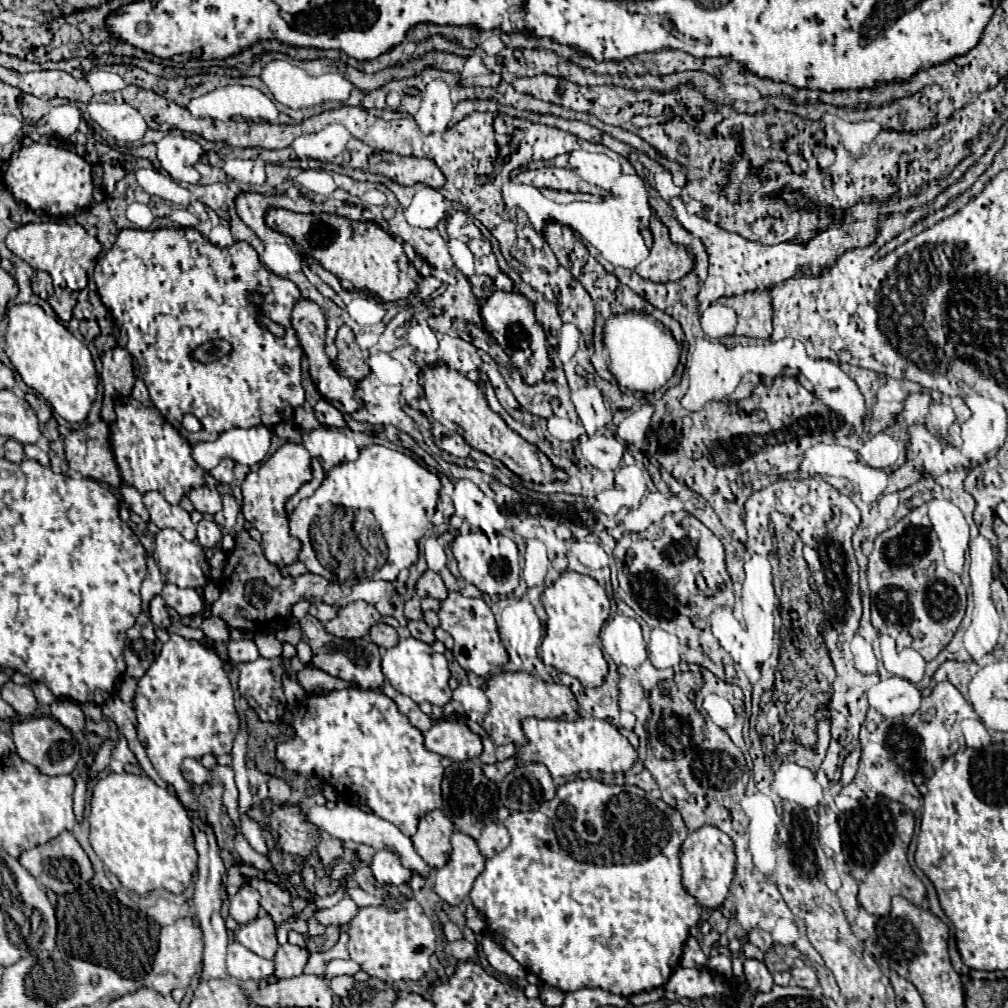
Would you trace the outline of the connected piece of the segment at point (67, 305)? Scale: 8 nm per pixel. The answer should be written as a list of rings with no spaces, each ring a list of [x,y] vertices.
[[[55,287],[54,293],[49,297],[48,302],[61,321],[68,322],[73,317],[72,311],[77,301],[72,297],[69,290]]]

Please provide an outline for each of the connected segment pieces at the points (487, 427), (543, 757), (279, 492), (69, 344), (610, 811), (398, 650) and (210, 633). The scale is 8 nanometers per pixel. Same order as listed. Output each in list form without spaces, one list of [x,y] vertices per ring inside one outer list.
[[[444,363],[434,367],[424,367],[422,389],[424,389],[426,401],[430,403],[434,419],[440,421],[448,417],[450,421],[454,421],[458,429],[462,429],[462,437],[470,447],[486,453],[492,459],[502,461],[512,473],[516,473],[524,481],[532,481],[532,483],[552,481],[554,467],[550,459],[536,445],[524,441],[516,431],[512,431],[504,423],[504,419],[488,407],[482,389],[476,383],[472,383],[468,377],[464,377],[456,369],[448,369],[448,365]]]
[[[578,717],[576,721],[566,719],[524,719],[522,731],[526,735],[526,745],[516,749],[518,763],[542,763],[548,767],[552,777],[574,777],[584,771],[604,771],[620,773],[634,765],[638,753],[628,743],[620,731],[604,719]]]
[[[284,443],[268,461],[264,461],[258,467],[258,471],[248,473],[242,483],[242,495],[244,495],[242,515],[246,521],[252,523],[254,529],[258,529],[262,533],[260,545],[264,549],[264,557],[268,557],[268,561],[272,561],[278,567],[298,561],[300,541],[292,539],[288,533],[288,517],[284,511],[284,503],[310,479],[312,479],[310,455],[304,449],[304,445]]]
[[[12,305],[8,309],[8,329],[4,335],[4,351],[20,373],[22,381],[40,393],[52,409],[68,423],[86,419],[96,399],[98,373],[90,363],[88,347],[78,341],[58,319],[48,317],[40,305]]]
[[[576,779],[568,781],[558,787],[556,797],[552,801],[546,801],[536,811],[526,813],[512,813],[504,827],[508,829],[512,841],[510,845],[498,853],[496,857],[486,861],[486,869],[476,877],[470,899],[472,905],[480,911],[480,915],[486,921],[484,933],[488,933],[506,953],[510,953],[526,971],[540,977],[544,983],[568,993],[582,987],[600,987],[620,997],[630,997],[642,991],[652,991],[656,987],[662,987],[668,977],[678,969],[682,947],[688,939],[688,933],[692,927],[700,923],[700,905],[698,901],[684,889],[682,885],[682,869],[680,869],[680,847],[688,835],[688,829],[676,809],[662,803],[660,799],[654,799],[652,795],[644,793],[638,787],[614,787],[606,785],[594,779]]]
[[[414,637],[400,639],[398,645],[390,647],[384,657],[382,657],[382,673],[390,681],[394,689],[410,697],[414,703],[428,701],[432,705],[444,707],[452,699],[452,689],[448,687],[450,671],[448,671],[448,661],[444,655],[436,653],[428,643],[418,641]]]
[[[208,617],[208,619],[204,619],[204,623],[200,625],[200,629],[204,631],[206,637],[210,637],[210,639],[214,639],[214,641],[228,641],[228,639],[230,639],[228,625],[226,625],[222,619]]]

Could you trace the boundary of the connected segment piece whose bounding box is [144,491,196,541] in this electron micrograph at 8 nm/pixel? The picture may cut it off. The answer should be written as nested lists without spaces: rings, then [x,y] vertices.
[[[148,491],[144,493],[144,505],[150,513],[150,521],[158,529],[176,529],[186,541],[196,539],[196,525],[192,523],[190,515],[182,507],[170,505],[158,491]]]

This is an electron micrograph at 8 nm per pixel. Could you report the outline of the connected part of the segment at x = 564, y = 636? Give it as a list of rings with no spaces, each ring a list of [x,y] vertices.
[[[564,571],[542,593],[542,605],[548,613],[546,637],[538,649],[538,655],[546,665],[576,677],[584,687],[598,687],[608,673],[608,663],[602,655],[600,629],[610,613],[610,599],[606,589],[592,577],[574,571]]]

